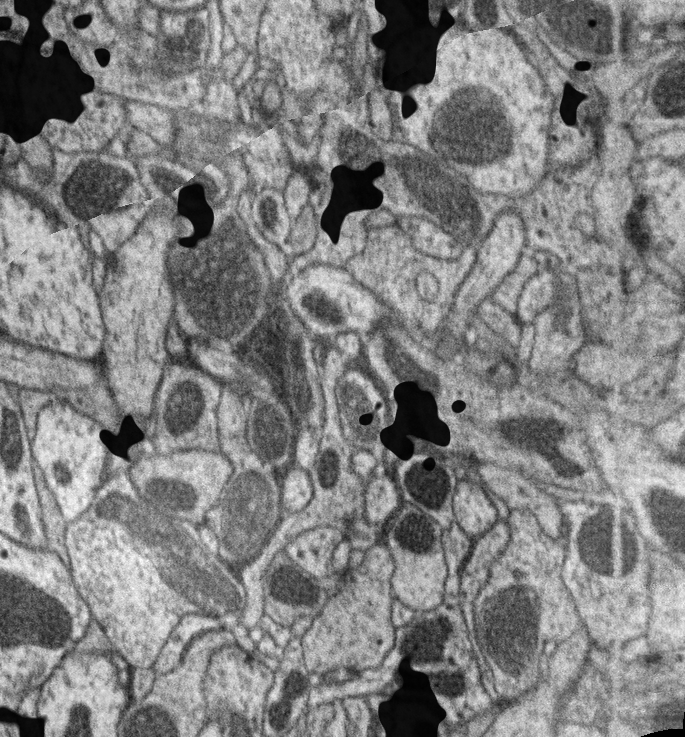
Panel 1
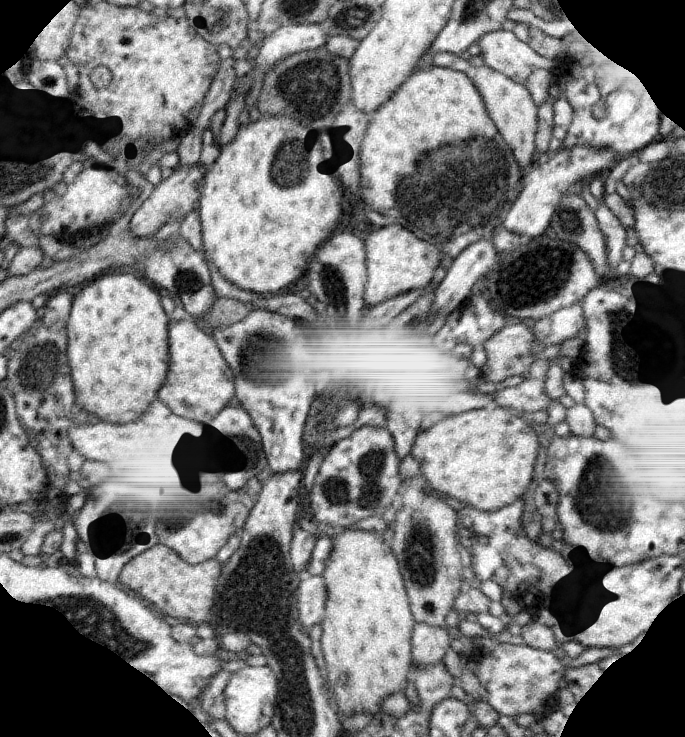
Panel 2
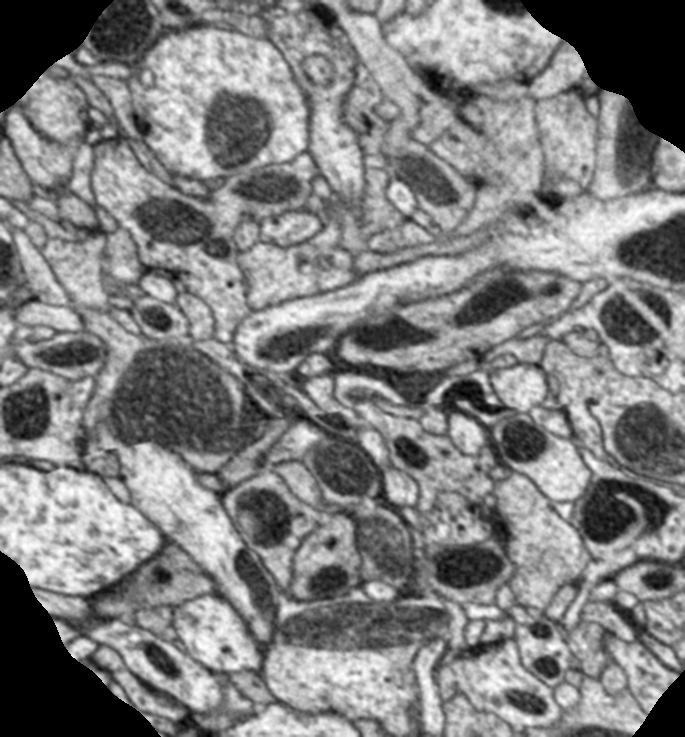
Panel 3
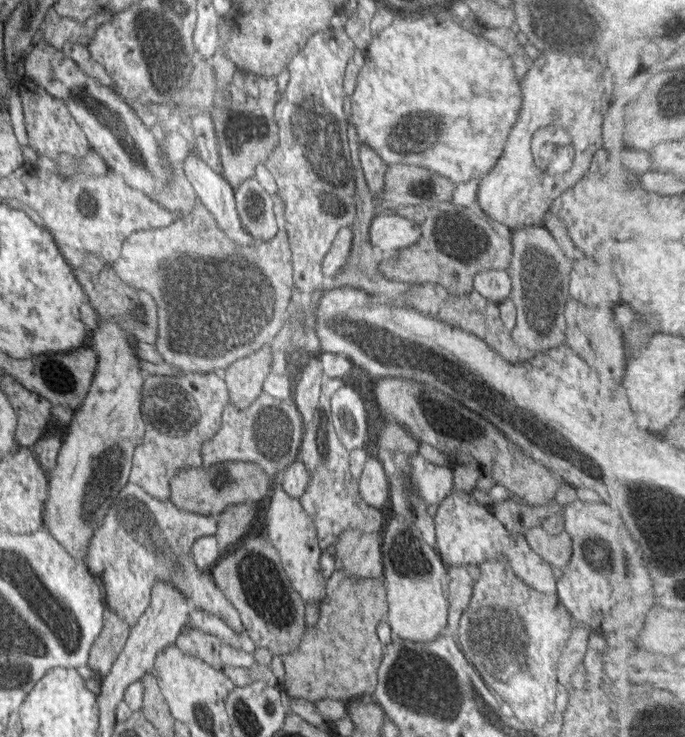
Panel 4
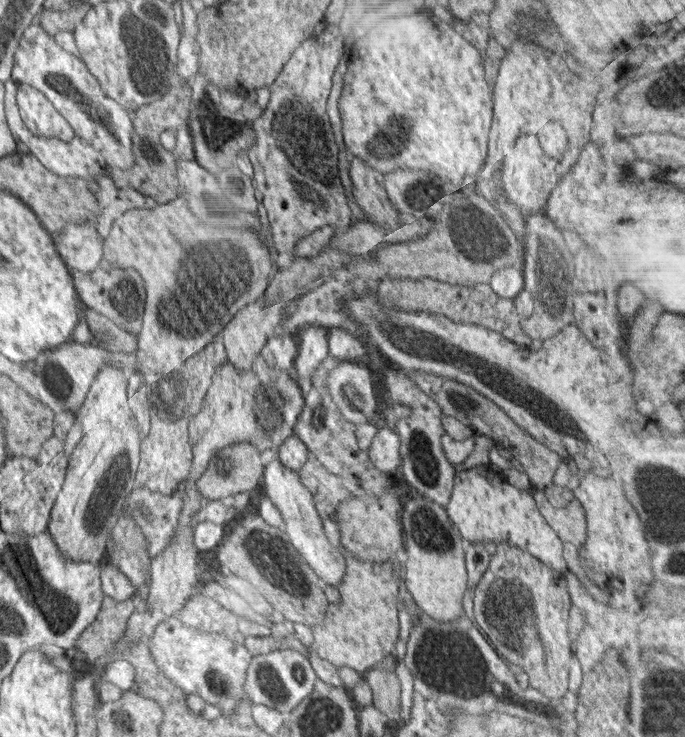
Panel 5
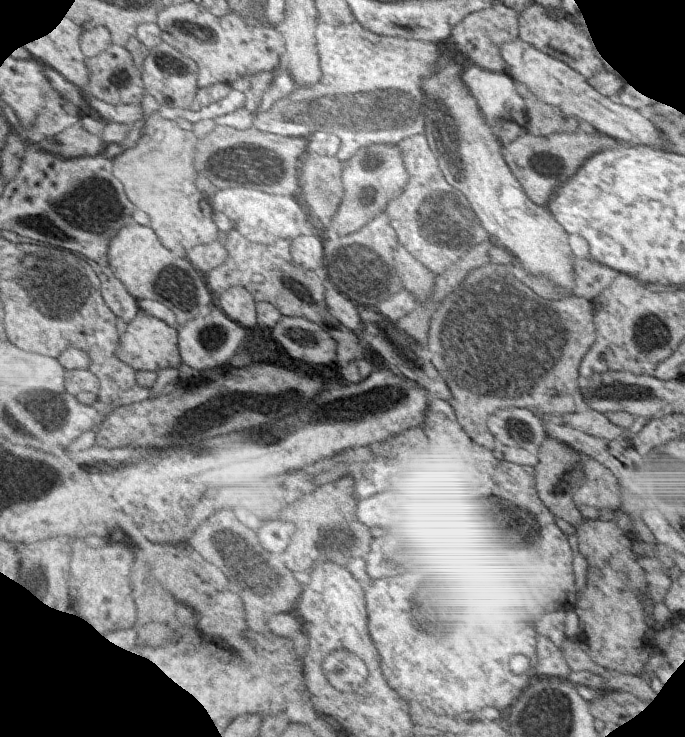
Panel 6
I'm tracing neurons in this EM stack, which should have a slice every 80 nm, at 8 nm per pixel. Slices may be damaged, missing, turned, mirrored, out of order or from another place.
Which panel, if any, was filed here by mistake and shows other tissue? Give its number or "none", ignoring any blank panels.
2

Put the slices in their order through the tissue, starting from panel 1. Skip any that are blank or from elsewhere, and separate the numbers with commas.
1, 3, 6, 4, 5

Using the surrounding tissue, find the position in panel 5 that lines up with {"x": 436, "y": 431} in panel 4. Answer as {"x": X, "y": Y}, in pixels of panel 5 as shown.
{"x": 458, "y": 411}

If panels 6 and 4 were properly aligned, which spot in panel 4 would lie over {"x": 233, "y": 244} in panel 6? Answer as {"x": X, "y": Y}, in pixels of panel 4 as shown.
{"x": 336, "y": 544}

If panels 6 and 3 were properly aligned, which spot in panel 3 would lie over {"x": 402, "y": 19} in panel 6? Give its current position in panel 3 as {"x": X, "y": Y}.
{"x": 308, "y": 718}

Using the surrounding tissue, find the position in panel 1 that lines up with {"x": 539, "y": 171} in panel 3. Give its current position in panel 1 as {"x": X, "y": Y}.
{"x": 642, "y": 373}

